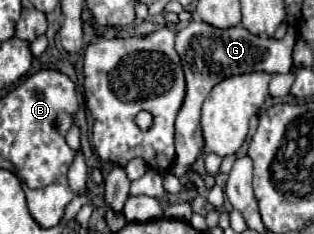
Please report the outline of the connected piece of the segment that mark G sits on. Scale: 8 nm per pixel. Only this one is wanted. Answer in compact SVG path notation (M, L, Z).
M193 19L187 27L179 29L175 35L175 49L181 57L183 71L185 71L185 99L175 119L175 149L177 149L177 163L173 173L177 177L183 177L187 169L191 169L191 163L201 155L203 137L199 133L199 113L205 97L209 91L221 83L227 77L235 75L247 75L255 71L265 73L289 73L293 67L293 47L295 47L295 29L289 27L287 35L283 39L273 37L257 37L249 33L245 27L229 27L229 29L217 29L213 25L207 25L201 19Z

